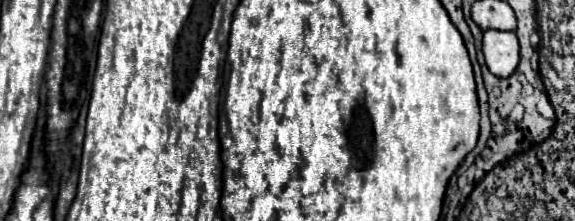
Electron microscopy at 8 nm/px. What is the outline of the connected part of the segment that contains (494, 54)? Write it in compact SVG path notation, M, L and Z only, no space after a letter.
M485 31L483 55L493 75L509 77L519 65L519 41L515 31Z

